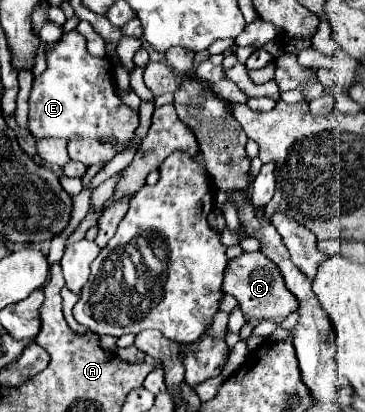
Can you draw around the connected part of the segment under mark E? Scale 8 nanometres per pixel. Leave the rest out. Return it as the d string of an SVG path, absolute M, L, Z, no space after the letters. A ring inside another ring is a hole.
M69 31L65 37L47 51L47 69L33 79L33 89L29 97L29 131L37 139L43 137L61 137L67 141L69 157L73 161L81 161L83 165L91 167L97 163L109 163L115 155L111 153L111 145L117 149L127 149L135 139L135 131L139 127L139 111L127 107L115 93L113 85L113 63L109 57L93 57L87 51L85 37L79 31ZM111 135L113 143L99 143L99 137Z

